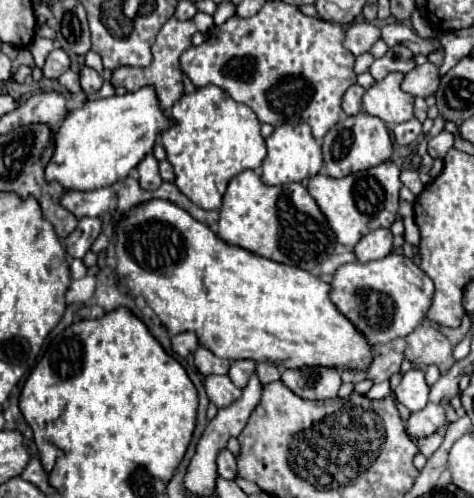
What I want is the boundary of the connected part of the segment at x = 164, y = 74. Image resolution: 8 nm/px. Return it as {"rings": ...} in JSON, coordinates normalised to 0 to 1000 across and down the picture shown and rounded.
{"rings":[[[416,24],[403,40],[373,40],[373,36],[357,36],[352,48],[335,60],[331,68],[331,80],[327,88],[319,92],[319,104],[323,104],[323,124],[310,133],[310,137],[247,137],[234,153],[234,169],[238,177],[255,173],[264,177],[268,185],[289,185],[293,177],[302,173],[323,173],[327,185],[331,185],[331,201],[335,201],[335,213],[340,221],[357,221],[382,193],[386,193],[386,141],[378,133],[378,112],[407,92],[403,76],[411,64],[428,64],[437,68],[437,60],[449,52],[449,36],[441,28],[428,28],[428,24]]]}

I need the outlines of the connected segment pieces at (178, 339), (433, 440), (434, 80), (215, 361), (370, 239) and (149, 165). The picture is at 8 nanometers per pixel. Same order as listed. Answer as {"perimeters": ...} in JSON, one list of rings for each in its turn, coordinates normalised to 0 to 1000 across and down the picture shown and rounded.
{"perimeters":[[[[386,667],[386,671],[373,671],[373,675],[365,675],[361,679],[361,699],[365,699],[365,707],[373,707],[378,715],[399,715],[411,699],[416,699],[420,691],[416,691],[416,679],[411,679],[411,671],[403,671],[403,667]]],[[[922,867],[922,871],[909,871],[909,876],[892,880],[892,884],[884,884],[880,892],[884,892],[884,900],[888,900],[888,908],[897,916],[909,916],[930,896],[930,888],[935,888],[935,876]]],[[[897,124],[888,133],[876,133],[867,145],[854,149],[846,165],[846,181],[867,193],[901,197],[909,185],[918,185],[926,173],[926,145],[922,133],[909,124]]],[[[420,695],[407,711],[411,719],[411,735],[416,743],[428,751],[428,755],[441,755],[441,751],[479,751],[483,747],[483,723],[470,723],[470,719],[458,719],[449,707],[441,707],[437,699]]],[[[795,458],[778,466],[749,494],[749,510],[757,526],[783,526],[783,522],[812,518],[825,502],[829,502],[829,470],[821,458]]],[[[310,309],[293,333],[293,369],[302,382],[327,382],[331,373],[340,373],[340,353],[335,353],[335,337],[331,337],[331,321],[323,309]]]]}

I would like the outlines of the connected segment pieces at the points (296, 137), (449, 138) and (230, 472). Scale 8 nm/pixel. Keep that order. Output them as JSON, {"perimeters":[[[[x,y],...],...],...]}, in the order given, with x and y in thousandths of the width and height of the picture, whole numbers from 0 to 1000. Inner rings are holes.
{"perimeters":[[[[597,249],[576,261],[576,269],[559,281],[563,285],[563,313],[551,329],[551,361],[563,373],[593,373],[610,365],[635,365],[643,357],[656,357],[677,345],[681,313],[677,297],[656,273],[656,261],[648,249]]],[[[926,265],[922,273],[914,273],[901,289],[901,305],[909,317],[939,317],[939,309],[951,301],[956,293],[956,269],[947,265]]],[[[475,900],[462,908],[458,916],[458,952],[466,960],[479,960],[479,964],[492,964],[500,956],[500,928],[496,928],[496,916]]]]}

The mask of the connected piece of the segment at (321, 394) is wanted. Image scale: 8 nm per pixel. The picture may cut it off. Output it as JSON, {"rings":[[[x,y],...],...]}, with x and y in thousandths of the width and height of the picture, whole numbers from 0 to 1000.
{"rings":[[[660,735],[660,739],[627,739],[601,743],[593,763],[610,783],[643,803],[690,803],[711,799],[719,775],[719,747],[711,739]]]}

